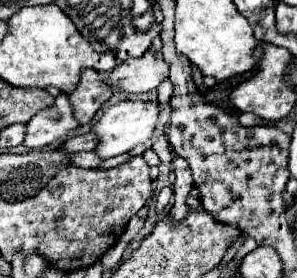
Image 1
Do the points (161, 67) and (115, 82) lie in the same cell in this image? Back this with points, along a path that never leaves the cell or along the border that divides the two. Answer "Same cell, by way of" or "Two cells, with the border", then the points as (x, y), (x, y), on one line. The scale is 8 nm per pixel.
Same cell, by way of (114, 77)

